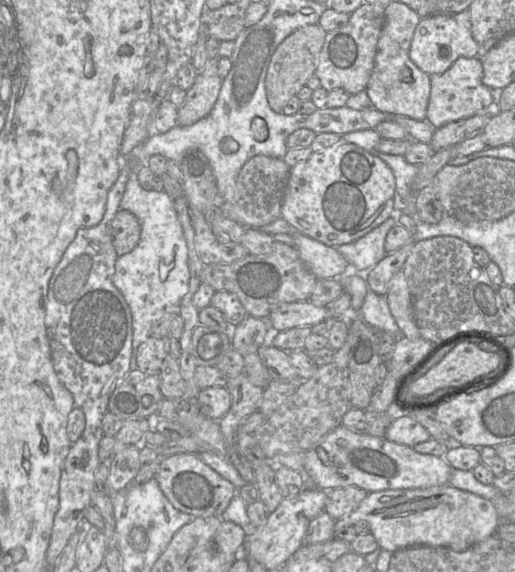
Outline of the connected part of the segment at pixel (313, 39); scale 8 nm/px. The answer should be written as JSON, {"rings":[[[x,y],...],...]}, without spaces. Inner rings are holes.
{"rings":[[[319,24],[300,27],[290,34],[272,55],[267,67],[265,88],[269,106],[276,113],[282,113],[285,104],[315,75],[326,34]]]}

